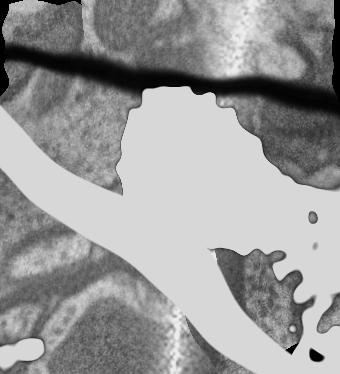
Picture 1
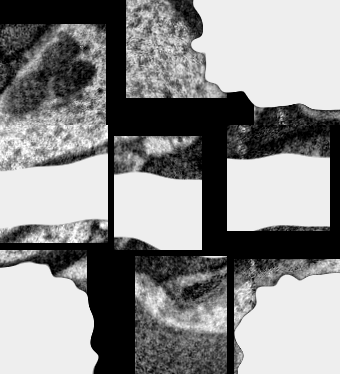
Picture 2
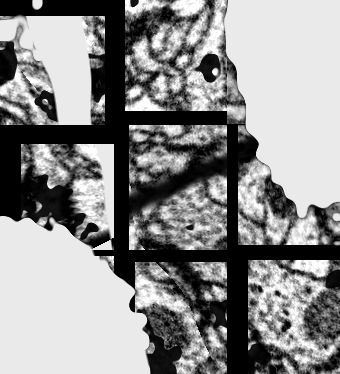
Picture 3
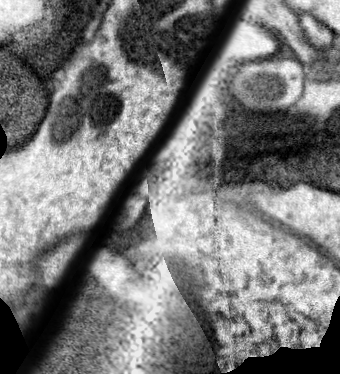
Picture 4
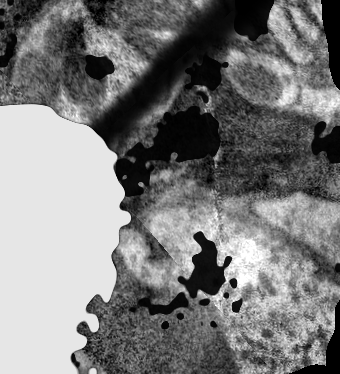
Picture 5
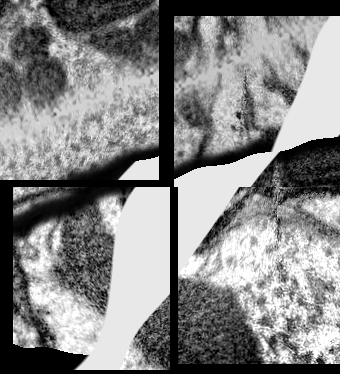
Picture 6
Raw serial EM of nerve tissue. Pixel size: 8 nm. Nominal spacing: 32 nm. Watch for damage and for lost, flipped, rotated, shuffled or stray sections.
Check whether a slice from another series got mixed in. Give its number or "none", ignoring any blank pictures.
3

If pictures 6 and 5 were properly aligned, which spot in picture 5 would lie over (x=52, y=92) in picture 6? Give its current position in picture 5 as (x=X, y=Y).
(x=91, y=86)

